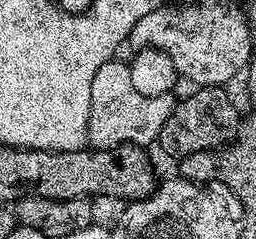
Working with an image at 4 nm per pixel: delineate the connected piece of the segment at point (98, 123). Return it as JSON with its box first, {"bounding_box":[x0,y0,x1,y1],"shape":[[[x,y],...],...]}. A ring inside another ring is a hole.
{"bounding_box":[87,58,177,148],"shape":[[[119,58],[106,60],[93,74],[93,94],[91,95],[91,109],[89,110],[89,126],[87,127],[87,144],[92,148],[116,148],[122,144],[137,144],[140,146],[151,146],[159,139],[161,126],[173,114],[177,103],[174,95],[146,96],[137,94],[133,86],[133,78],[129,78],[130,63],[119,61]]]}

